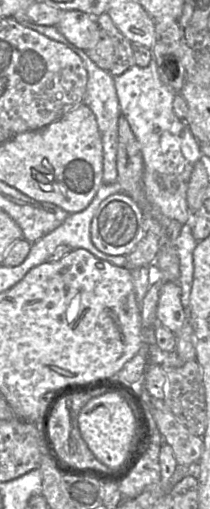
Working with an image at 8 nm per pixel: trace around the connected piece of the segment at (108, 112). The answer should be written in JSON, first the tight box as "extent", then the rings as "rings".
{"extent":[19,22,120,184],"rings":[[[19,22],[22,26],[34,30],[47,38],[62,43],[82,60],[88,74],[88,82],[83,104],[88,106],[95,115],[103,145],[103,183],[110,184],[117,181],[118,171],[116,165],[117,154],[117,131],[118,119],[120,116],[120,106],[114,85],[114,77],[105,70],[100,69],[87,55],[85,50],[81,50],[72,45],[55,26],[41,26],[32,22]]]}

